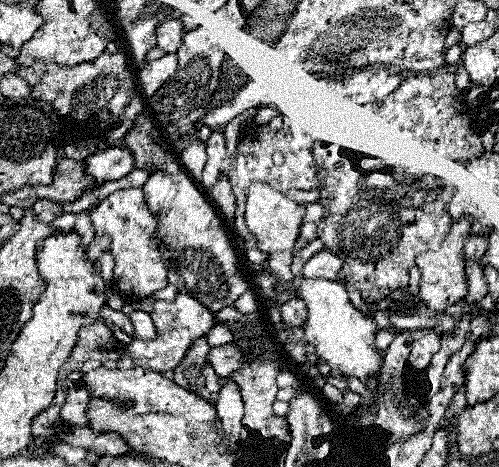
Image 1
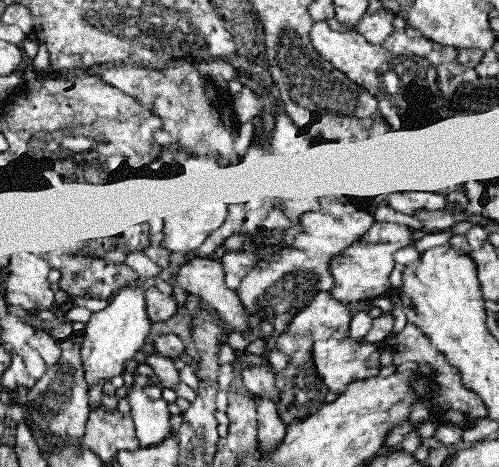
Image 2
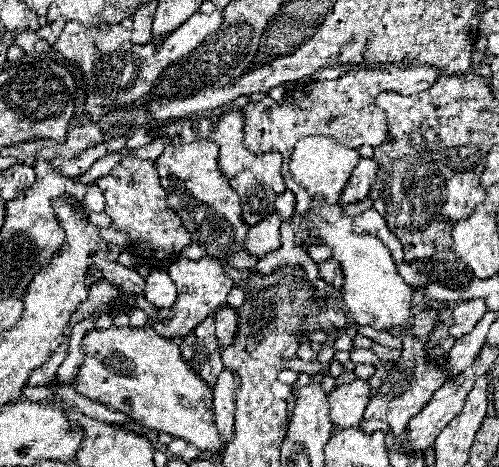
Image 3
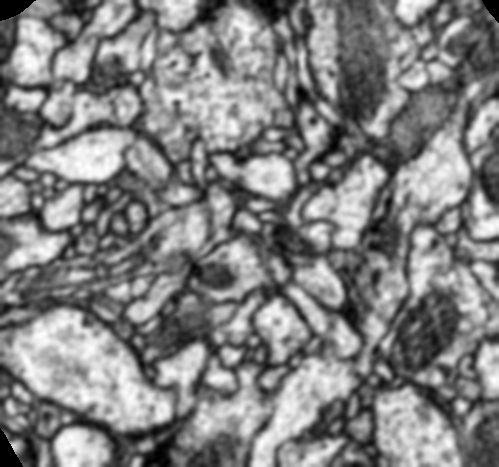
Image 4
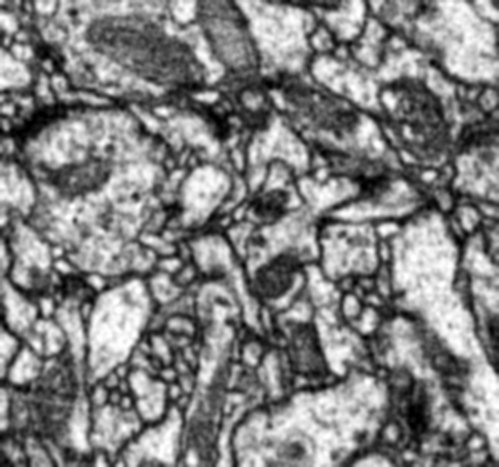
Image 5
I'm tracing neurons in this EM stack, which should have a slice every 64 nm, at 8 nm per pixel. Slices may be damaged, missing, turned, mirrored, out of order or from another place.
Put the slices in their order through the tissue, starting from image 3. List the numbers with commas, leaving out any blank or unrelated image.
3, 1, 2, 5, 4

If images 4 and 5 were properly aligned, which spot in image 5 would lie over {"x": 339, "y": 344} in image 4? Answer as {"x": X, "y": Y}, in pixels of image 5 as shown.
{"x": 388, "y": 203}

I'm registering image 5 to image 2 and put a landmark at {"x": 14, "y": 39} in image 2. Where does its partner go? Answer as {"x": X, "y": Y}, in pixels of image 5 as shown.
{"x": 30, "y": 55}

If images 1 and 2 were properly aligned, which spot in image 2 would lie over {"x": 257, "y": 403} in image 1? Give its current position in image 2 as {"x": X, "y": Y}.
{"x": 244, "y": 429}

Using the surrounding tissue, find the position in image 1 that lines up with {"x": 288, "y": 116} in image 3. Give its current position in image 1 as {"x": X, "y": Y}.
{"x": 241, "y": 154}

